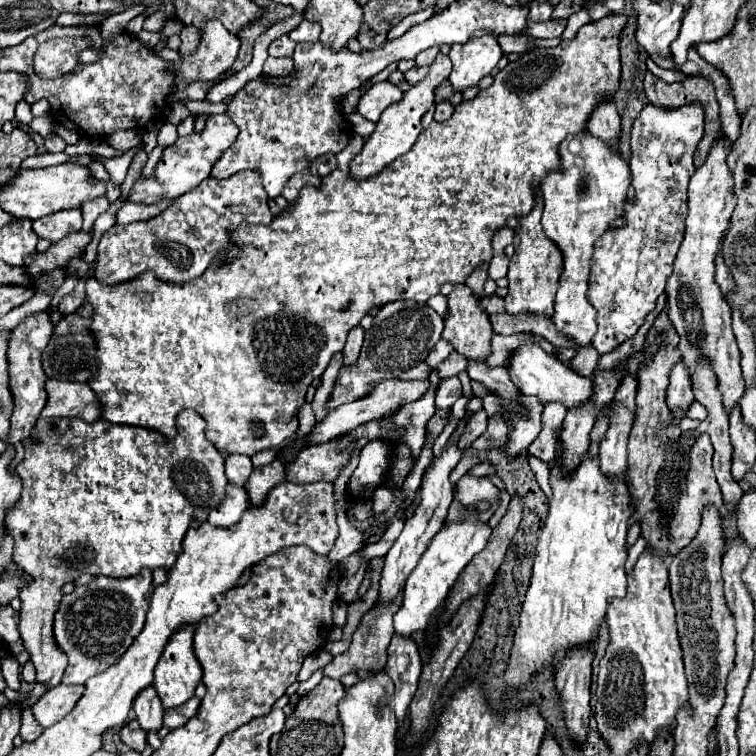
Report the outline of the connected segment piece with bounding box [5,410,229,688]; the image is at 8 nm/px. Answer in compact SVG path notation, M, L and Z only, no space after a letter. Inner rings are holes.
M183 410L177 418L177 436L173 440L165 440L161 438L159 432L155 430L147 430L147 428L133 428L133 426L121 426L121 424L109 424L107 420L97 420L95 424L87 424L81 418L39 418L27 444L25 444L25 458L23 462L17 466L17 472L23 480L23 492L19 502L9 510L7 518L5 518L5 526L7 526L7 534L11 534L15 538L15 552L13 552L13 560L19 568L23 568L25 572L29 572L29 576L33 578L33 584L27 584L25 588L21 588L21 622L19 622L19 632L21 632L21 640L27 648L27 652L31 654L31 662L37 670L37 682L47 684L49 688L61 684L61 676L67 668L67 656L65 652L61 652L61 648L57 648L57 642L53 640L53 616L59 608L59 602L63 598L63 586L71 580L75 580L77 576L89 572L89 574L103 574L103 576L113 576L113 578L129 578L129 576L137 576L137 572L141 570L151 570L155 572L157 568L163 570L171 570L175 564L177 554L181 552L181 542L185 538L185 532L193 526L193 524L201 524L207 520L209 512L213 508L217 508L217 504L221 504L225 500L225 488L229 484L227 476L225 476L225 460L223 454L217 452L217 448L213 448L213 444L205 438L205 420L193 412L193 410Z

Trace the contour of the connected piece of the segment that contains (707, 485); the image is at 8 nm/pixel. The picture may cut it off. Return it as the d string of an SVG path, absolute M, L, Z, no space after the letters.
M699 436L697 442L691 448L691 468L687 472L687 488L685 494L681 494L679 504L673 512L673 518L669 520L669 536L671 536L671 546L669 546L669 554L677 554L683 546L689 544L689 540L695 536L697 528L699 528L699 520L701 520L701 510L705 504L715 504L721 512L721 518L727 516L729 508L723 504L721 500L721 492L719 492L719 484L715 480L713 468L711 468L711 458L713 458L713 446L709 444L709 436Z

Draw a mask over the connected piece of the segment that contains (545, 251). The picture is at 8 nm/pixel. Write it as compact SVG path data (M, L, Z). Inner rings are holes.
M537 194L535 208L519 218L521 228L515 230L515 256L509 264L509 292L505 296L505 310L509 314L535 314L535 316L553 316L553 304L555 304L555 292L559 284L559 276L563 272L563 258L559 248L547 240L541 228L541 212L543 212L543 198Z

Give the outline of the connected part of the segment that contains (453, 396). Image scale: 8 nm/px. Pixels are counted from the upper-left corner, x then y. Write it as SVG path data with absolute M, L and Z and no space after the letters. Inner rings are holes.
M453 376L439 384L435 392L435 404L437 408L451 408L459 396L461 396L461 382L457 376Z

